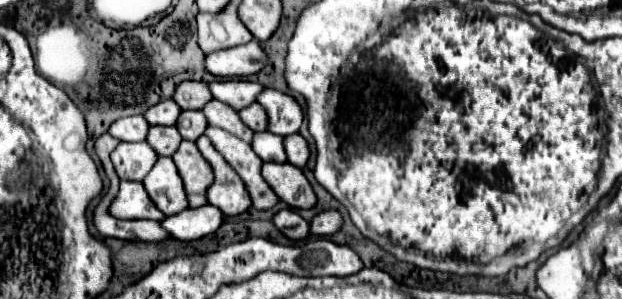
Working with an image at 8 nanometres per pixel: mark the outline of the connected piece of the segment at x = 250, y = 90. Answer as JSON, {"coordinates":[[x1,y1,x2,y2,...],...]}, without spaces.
{"coordinates":[[230,79,230,81,214,81,210,83,214,99,228,103,236,111,248,107,250,103,256,101,256,95,260,95,262,87,260,83,252,81,242,81,242,79]]}

